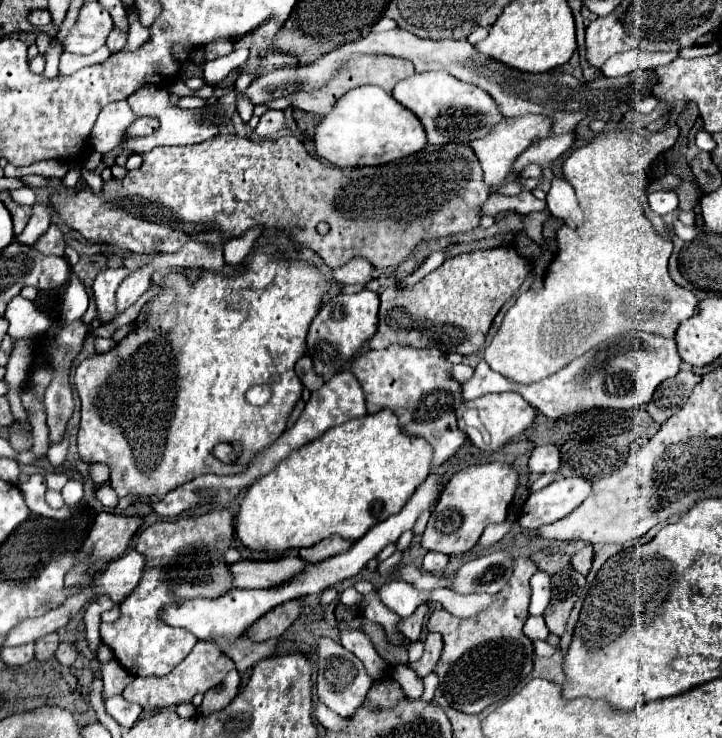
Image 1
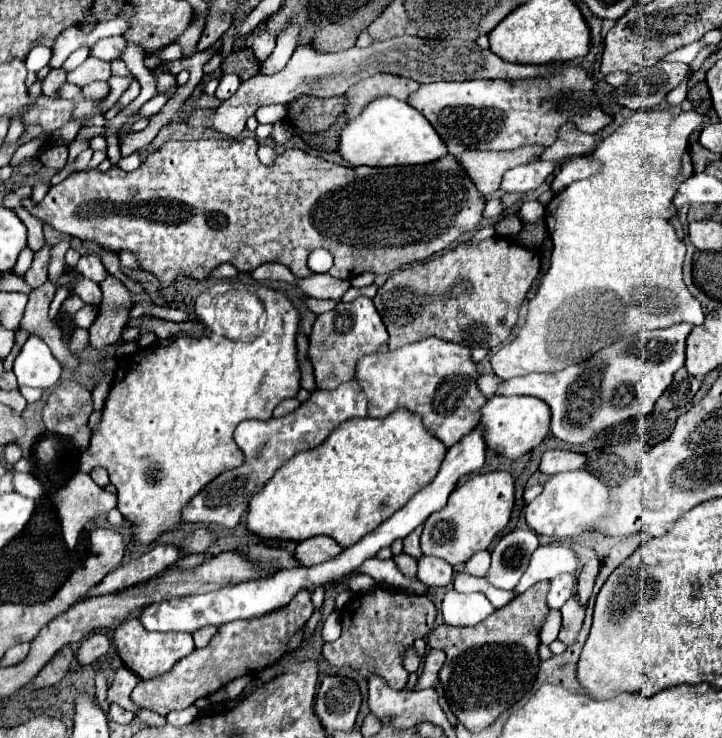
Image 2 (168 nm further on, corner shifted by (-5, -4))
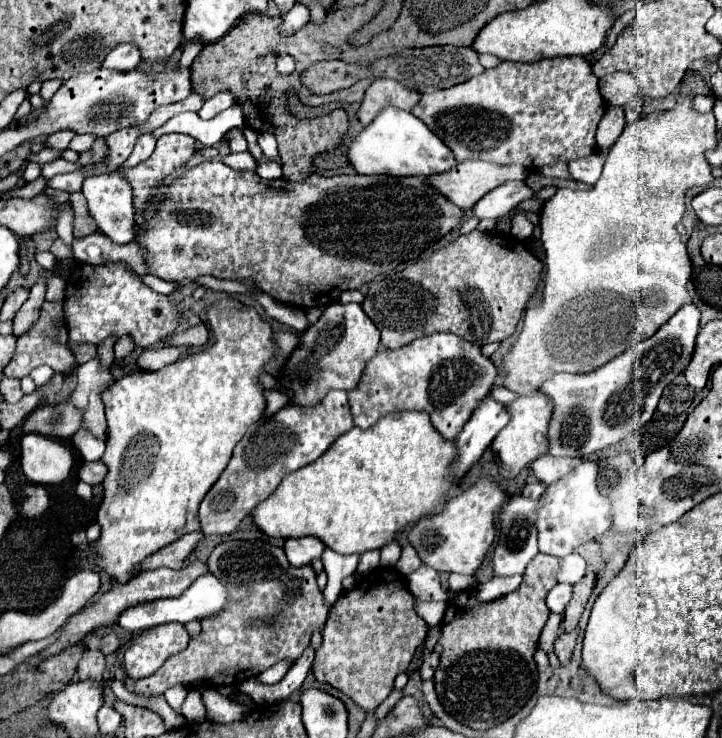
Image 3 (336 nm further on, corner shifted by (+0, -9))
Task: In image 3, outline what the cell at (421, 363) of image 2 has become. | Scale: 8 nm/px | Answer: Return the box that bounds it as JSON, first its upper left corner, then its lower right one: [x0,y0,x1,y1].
[348,334,496,440]

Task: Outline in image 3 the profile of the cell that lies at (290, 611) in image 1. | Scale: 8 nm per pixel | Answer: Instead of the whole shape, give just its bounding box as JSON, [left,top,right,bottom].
[134,540,328,696]

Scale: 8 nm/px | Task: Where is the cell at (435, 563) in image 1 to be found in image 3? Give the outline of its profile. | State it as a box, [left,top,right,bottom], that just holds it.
[408,564,448,600]

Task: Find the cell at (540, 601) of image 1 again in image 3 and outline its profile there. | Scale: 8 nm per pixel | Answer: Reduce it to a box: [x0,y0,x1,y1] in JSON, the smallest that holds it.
[546,584,572,614]

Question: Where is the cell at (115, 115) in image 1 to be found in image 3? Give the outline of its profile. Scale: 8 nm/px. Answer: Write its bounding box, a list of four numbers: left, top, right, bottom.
[46,130,76,150]

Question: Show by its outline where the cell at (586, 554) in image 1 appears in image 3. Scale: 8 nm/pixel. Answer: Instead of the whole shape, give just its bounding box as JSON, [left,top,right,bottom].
[564,572,596,632]

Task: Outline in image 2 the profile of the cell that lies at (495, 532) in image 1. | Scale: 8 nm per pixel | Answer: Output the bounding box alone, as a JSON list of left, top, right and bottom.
[463,551,491,577]

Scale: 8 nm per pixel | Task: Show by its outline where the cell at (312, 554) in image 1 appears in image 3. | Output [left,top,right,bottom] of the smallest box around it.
[284,536,326,566]

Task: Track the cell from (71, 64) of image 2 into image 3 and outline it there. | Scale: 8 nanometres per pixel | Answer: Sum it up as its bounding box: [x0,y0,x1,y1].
[40,80,62,100]

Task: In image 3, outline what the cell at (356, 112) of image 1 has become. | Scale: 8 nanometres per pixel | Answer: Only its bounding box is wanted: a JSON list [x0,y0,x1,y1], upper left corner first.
[348,108,456,176]

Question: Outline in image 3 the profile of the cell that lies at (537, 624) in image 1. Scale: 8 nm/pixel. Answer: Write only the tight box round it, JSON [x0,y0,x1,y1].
[538,614,562,652]

